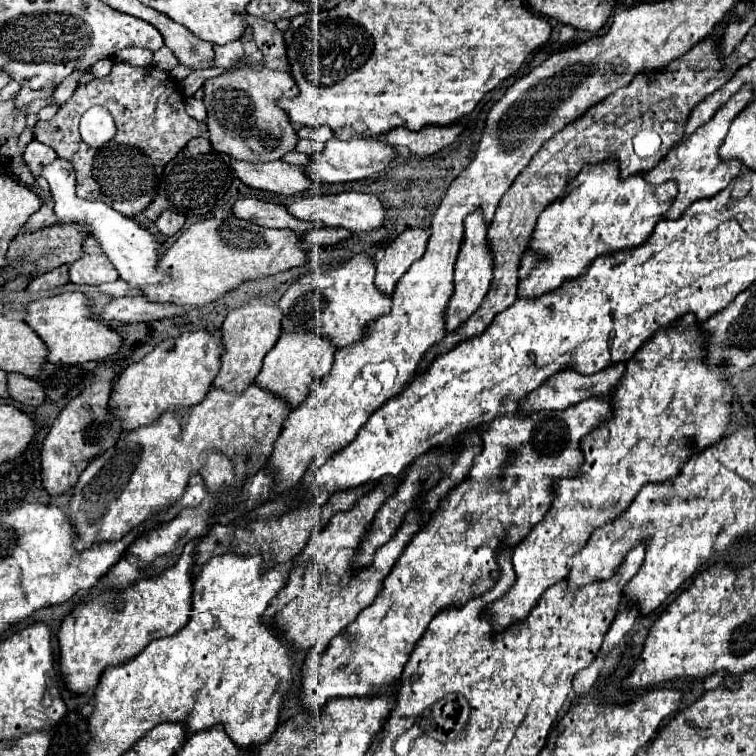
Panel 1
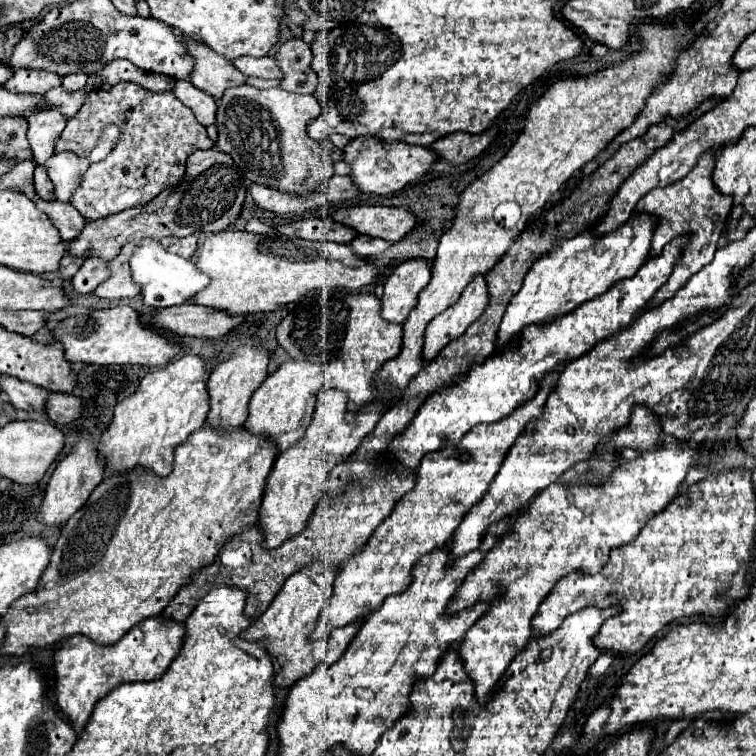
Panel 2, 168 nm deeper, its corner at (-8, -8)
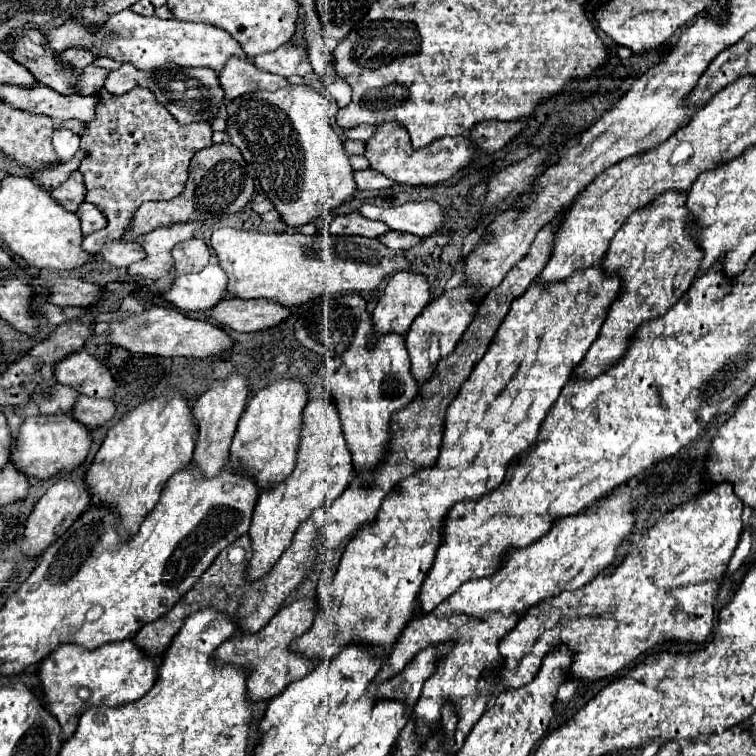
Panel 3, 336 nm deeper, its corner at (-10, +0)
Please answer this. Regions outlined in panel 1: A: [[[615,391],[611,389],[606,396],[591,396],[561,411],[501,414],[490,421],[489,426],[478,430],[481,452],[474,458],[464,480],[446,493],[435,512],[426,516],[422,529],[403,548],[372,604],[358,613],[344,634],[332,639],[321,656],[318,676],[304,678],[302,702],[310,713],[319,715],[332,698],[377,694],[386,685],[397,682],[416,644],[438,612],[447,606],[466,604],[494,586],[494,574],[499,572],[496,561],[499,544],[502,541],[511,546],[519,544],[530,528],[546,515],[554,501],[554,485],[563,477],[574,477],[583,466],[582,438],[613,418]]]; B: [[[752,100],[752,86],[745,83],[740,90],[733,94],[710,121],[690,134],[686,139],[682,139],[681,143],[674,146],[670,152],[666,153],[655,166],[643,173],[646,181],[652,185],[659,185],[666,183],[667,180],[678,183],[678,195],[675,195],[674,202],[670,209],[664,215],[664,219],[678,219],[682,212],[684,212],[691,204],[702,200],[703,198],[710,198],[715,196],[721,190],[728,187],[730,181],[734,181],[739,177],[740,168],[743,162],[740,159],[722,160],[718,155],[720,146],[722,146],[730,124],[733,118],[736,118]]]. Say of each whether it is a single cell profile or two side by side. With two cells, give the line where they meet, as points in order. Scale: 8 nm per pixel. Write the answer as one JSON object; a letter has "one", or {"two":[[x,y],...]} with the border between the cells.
{"A":"one","B":"one"}

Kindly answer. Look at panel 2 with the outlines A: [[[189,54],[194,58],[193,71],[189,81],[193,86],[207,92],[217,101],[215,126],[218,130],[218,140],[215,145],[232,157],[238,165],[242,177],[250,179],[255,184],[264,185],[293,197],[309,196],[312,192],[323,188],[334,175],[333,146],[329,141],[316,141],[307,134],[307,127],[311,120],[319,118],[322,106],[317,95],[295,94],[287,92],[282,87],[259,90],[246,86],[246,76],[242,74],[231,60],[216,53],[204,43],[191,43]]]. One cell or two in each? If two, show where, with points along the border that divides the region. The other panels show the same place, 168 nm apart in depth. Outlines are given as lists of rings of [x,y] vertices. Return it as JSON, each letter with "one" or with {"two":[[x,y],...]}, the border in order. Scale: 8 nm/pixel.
{"A":{"two":[[245,86],[232,86],[216,100]]}}

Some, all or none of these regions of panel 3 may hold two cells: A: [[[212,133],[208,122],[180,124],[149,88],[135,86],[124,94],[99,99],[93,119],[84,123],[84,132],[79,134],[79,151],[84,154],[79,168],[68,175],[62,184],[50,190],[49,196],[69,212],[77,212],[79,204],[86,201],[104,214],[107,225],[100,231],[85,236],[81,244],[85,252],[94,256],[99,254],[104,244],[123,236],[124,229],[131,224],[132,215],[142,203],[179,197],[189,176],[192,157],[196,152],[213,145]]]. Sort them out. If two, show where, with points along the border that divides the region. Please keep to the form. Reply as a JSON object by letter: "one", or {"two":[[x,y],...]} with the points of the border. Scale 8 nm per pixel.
{"A":{"two":[[77,171],[80,172],[83,179],[84,200]]}}

